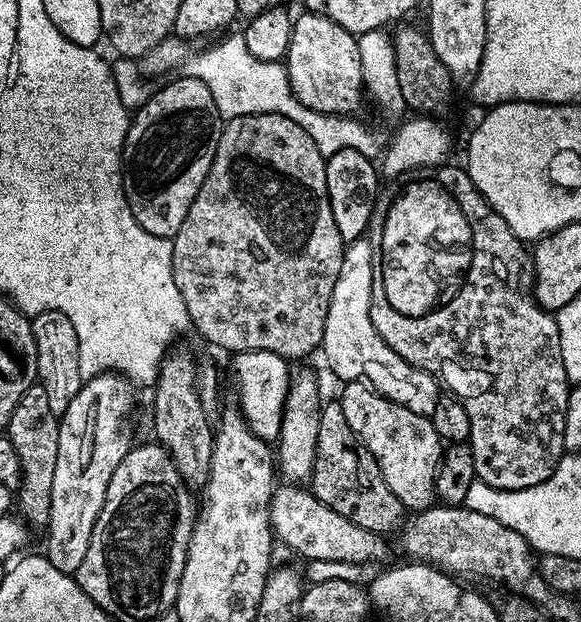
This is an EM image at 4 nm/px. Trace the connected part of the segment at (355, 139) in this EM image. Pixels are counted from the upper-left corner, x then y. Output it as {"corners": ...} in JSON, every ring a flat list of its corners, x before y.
{"corners":[[226,34,226,39,215,44,210,51,201,51,198,55,190,54,179,68,184,78,203,81,203,85,211,89,211,97,215,97,215,105,222,120,228,121,259,113,275,113,291,117,295,125,303,125,303,129,311,133,311,141,319,145,319,153,327,157,339,153,339,149,348,147,369,158,380,154,381,144,379,145,379,139,373,130,368,130,352,116,329,115,307,109,307,105,303,105,291,89,284,62,259,61,259,57,251,57,244,34,228,35]]}

